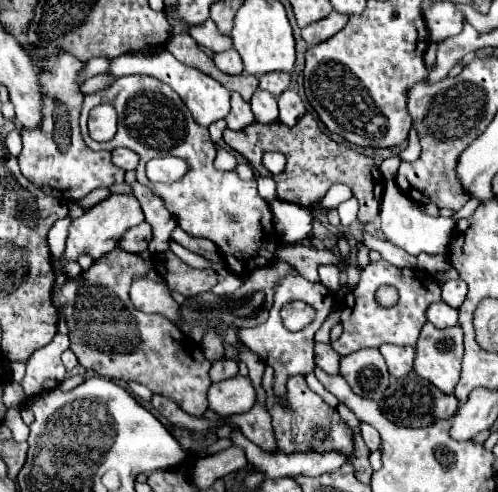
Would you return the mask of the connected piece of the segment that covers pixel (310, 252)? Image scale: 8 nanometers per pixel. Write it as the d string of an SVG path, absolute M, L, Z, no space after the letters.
M280 244L276 248L278 260L284 260L296 268L296 272L308 282L319 282L318 264L338 264L338 258L330 250L316 250L304 244Z

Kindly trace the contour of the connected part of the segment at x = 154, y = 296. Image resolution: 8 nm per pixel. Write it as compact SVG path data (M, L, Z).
M138 278L132 284L130 300L136 306L136 310L164 314L174 324L176 324L176 318L180 318L180 306L172 300L172 296L168 294L166 286L156 284L150 278Z

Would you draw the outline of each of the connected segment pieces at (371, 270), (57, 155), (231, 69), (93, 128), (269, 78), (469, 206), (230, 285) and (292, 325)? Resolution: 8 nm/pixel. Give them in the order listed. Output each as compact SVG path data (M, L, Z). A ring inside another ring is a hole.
M386 260L372 262L362 270L360 282L350 294L344 296L342 306L342 336L332 342L332 348L340 356L352 354L360 348L378 348L380 344L395 343L401 346L416 346L422 326L426 324L426 310L430 304L440 302L440 282L418 268L396 268ZM380 286L394 286L398 290L398 302L390 308L384 308L376 302L376 290Z
M24 44L26 52L32 56L34 66L40 70L40 82L44 86L44 120L38 130L22 128L24 148L18 154L20 172L46 194L54 194L64 202L76 202L84 198L94 188L110 188L112 184L124 182L124 170L114 166L109 151L88 150L82 134L80 134L80 108L84 94L80 92L80 84L76 84L78 70L84 66L78 58L60 52L52 56L48 62L38 62L38 54Z
M230 48L230 50L226 50L226 52L220 52L220 54L214 54L214 64L222 70L222 72L226 72L226 74L232 74L232 76L238 76L244 68L242 68L242 58L240 58L240 54L234 50L234 48Z
M100 104L96 108L90 110L90 118L88 118L88 128L90 128L90 136L98 142L110 140L116 134L116 110L114 106L106 106Z
M270 72L260 78L260 90L270 92L272 96L280 96L290 84L290 74L286 72Z
M471 198L466 202L466 204L457 212L455 212L454 216L452 217L455 222L460 219L468 219L470 218L476 208L480 205L481 201L476 198Z
M231 273L226 278L221 278L211 291L217 296L226 296L227 293L234 292L242 285L242 279L235 276Z
M288 302L286 306L282 306L280 314L288 330L302 330L314 318L314 310L306 302Z

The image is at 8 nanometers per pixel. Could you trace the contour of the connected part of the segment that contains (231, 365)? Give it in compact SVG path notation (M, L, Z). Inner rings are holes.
M218 360L212 364L210 368L210 378L212 382L220 382L220 380L228 380L228 378L234 378L238 374L238 364L234 360Z

